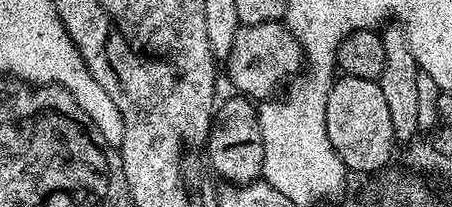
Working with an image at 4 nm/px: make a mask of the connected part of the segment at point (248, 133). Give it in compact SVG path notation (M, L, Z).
M232 94L232 99L227 99L218 104L214 120L211 125L211 136L207 138L205 152L211 167L227 179L228 184L242 185L254 183L263 174L263 158L265 145L261 141L261 125L257 114L257 107L246 95Z

